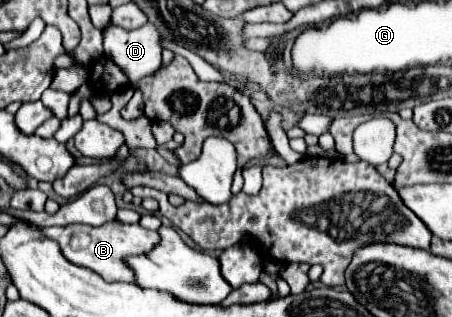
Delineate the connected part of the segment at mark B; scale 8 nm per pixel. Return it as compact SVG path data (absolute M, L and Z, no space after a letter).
M112 221L102 227L74 223L66 227L42 227L40 231L42 235L46 235L48 239L54 239L60 245L62 255L68 261L96 271L106 281L124 281L124 283L136 283L132 275L132 267L128 267L126 259L132 255L144 255L152 247L156 247L156 243L160 243L158 231L148 231L140 225L124 225L120 221Z

